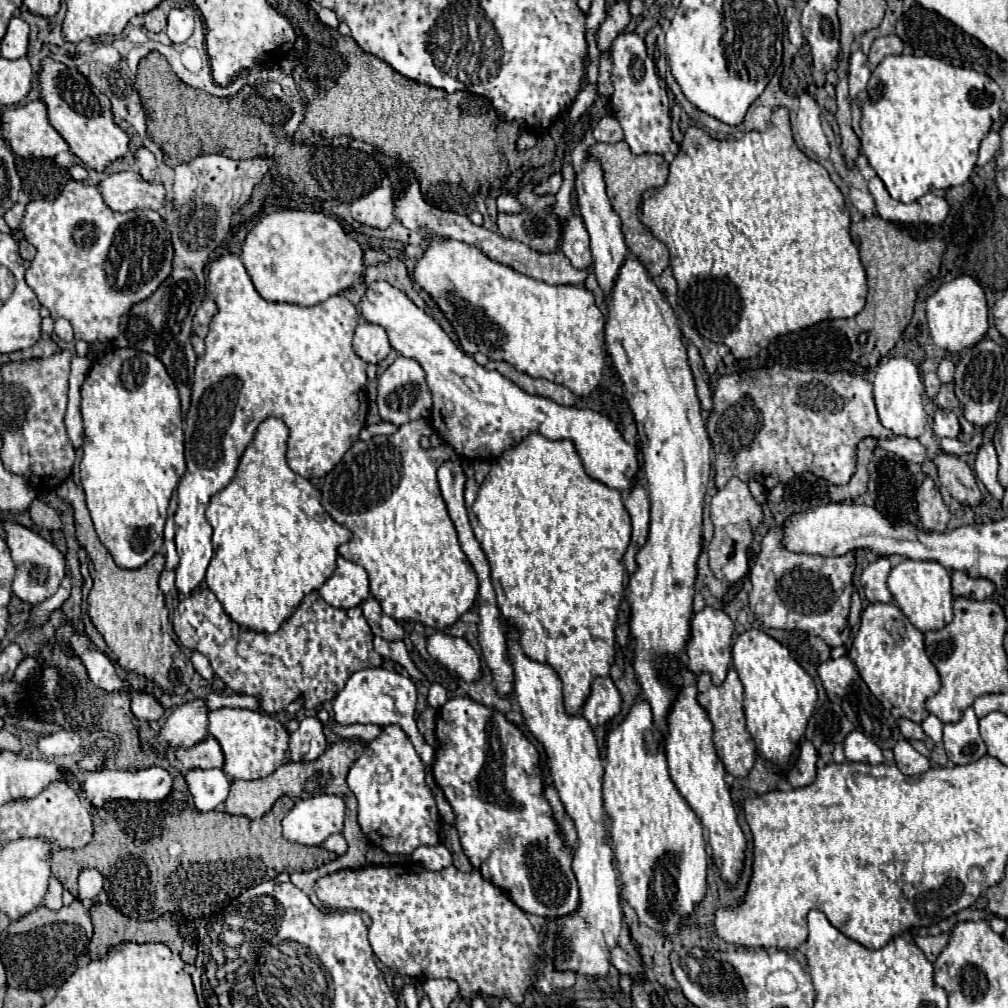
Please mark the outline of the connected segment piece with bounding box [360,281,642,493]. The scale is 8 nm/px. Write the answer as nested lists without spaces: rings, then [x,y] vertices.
[[[374,281],[360,299],[362,319],[384,327],[390,345],[404,357],[416,359],[426,371],[426,383],[434,395],[432,427],[450,443],[456,453],[466,459],[494,461],[510,445],[516,445],[530,431],[542,433],[546,439],[570,439],[584,463],[586,473],[610,489],[630,493],[640,475],[638,447],[624,441],[616,425],[590,409],[562,407],[546,397],[528,395],[498,371],[480,367],[470,355],[464,355],[442,327],[420,307],[416,307],[402,291],[386,281]]]

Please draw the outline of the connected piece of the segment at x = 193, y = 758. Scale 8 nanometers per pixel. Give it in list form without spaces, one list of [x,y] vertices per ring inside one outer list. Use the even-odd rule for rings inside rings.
[[[208,735],[200,743],[192,747],[174,747],[176,759],[182,763],[182,773],[190,769],[212,769],[212,767],[222,767],[224,765],[224,755],[218,745],[218,741]]]

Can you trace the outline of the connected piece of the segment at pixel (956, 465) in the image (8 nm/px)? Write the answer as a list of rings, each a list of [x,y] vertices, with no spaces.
[[[942,453],[936,457],[936,465],[942,485],[964,507],[976,507],[984,503],[984,495],[978,489],[976,477],[972,475],[972,469],[964,461],[960,461],[956,455]]]

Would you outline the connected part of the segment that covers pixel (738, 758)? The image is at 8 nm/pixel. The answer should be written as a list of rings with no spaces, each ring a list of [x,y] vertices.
[[[734,669],[728,671],[728,677],[724,679],[722,685],[714,685],[710,673],[700,673],[698,675],[698,701],[700,705],[708,711],[708,717],[714,725],[714,747],[718,757],[722,759],[726,771],[734,777],[744,777],[752,769],[756,761],[756,745],[754,739],[750,737],[746,729],[746,719],[744,719],[744,707],[742,707],[742,695],[744,687]]]

